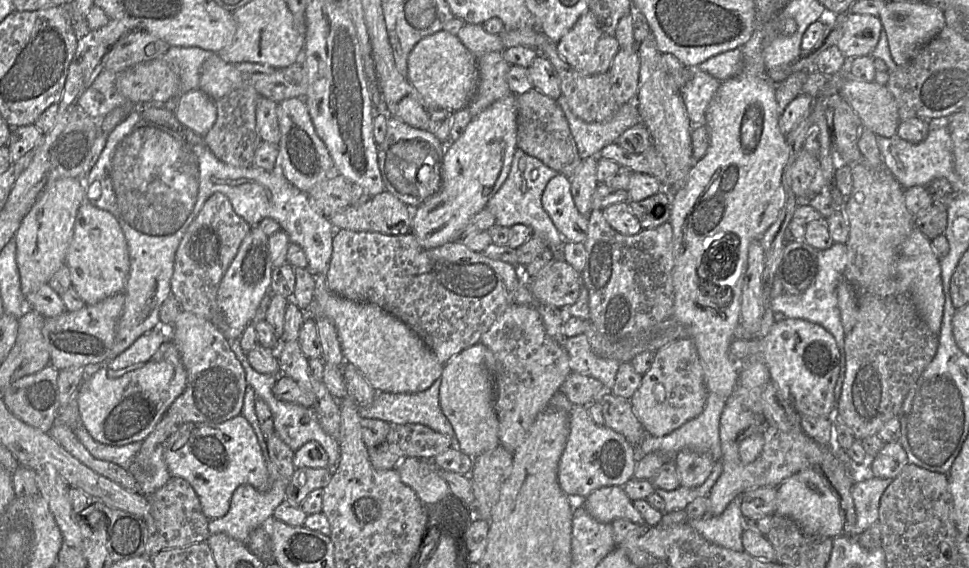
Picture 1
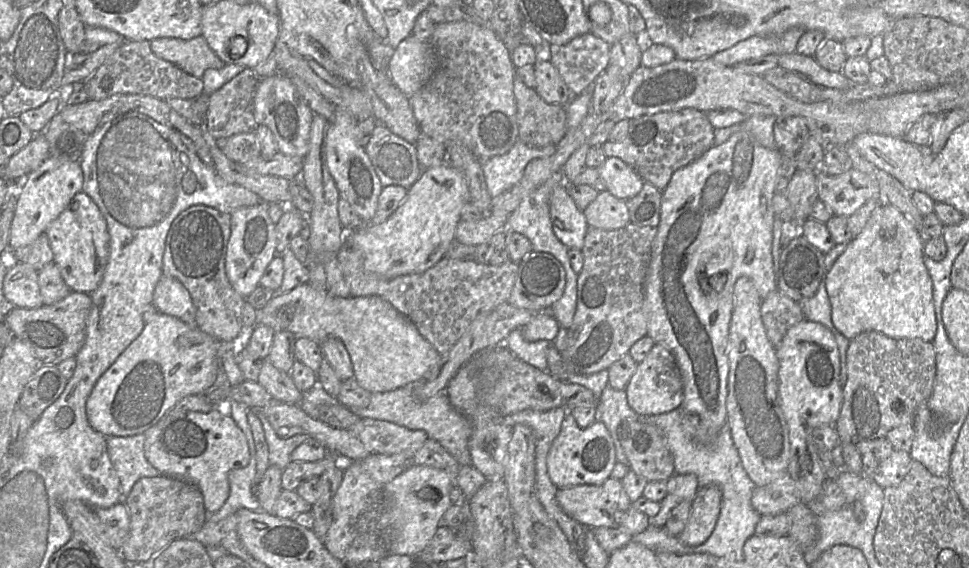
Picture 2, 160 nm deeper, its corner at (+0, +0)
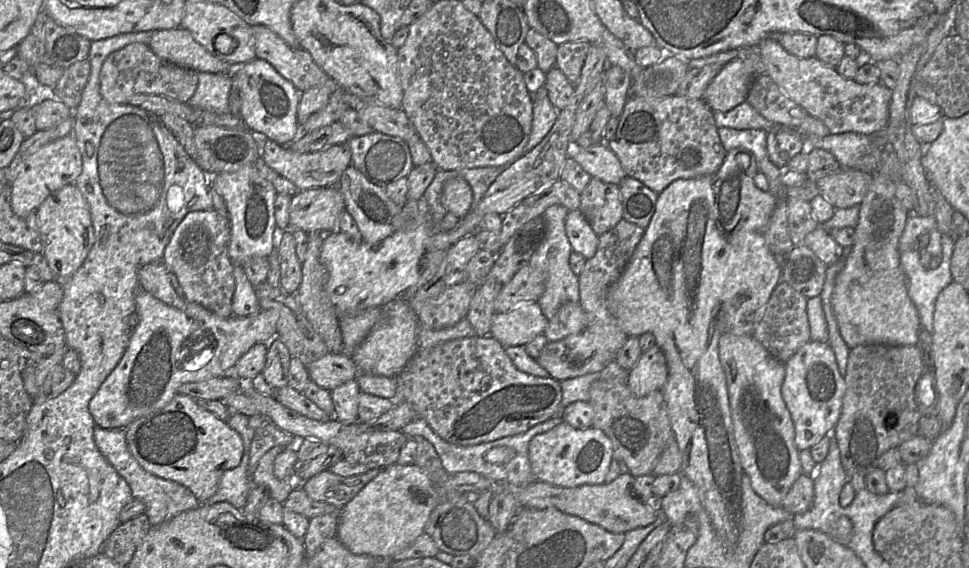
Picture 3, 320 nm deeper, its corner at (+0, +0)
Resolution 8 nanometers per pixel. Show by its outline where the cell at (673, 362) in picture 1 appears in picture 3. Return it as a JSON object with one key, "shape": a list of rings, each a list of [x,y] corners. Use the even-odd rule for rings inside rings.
{"shape":[[[654,345],[642,352],[635,366],[628,371],[627,385],[636,397],[662,391],[668,377],[666,358],[662,350]]]}

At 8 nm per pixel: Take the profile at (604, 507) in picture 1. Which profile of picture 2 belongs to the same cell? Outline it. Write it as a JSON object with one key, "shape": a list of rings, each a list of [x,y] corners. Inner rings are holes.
{"shape":[[[608,478],[601,485],[583,484],[559,488],[556,492],[556,500],[567,515],[585,527],[617,528],[626,530],[634,536],[643,532],[650,525],[650,518],[632,506],[621,480],[614,478]]]}

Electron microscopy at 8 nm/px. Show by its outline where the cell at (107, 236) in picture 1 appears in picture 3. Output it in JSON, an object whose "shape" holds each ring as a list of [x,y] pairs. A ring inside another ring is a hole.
{"shape":[[[65,185],[50,194],[35,212],[43,243],[42,254],[57,279],[68,279],[83,264],[94,244],[94,228],[85,197],[74,185]]]}

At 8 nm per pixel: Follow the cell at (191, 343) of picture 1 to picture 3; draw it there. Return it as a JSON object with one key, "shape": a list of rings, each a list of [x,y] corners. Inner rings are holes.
{"shape":[[[162,260],[141,266],[137,272],[140,289],[167,305],[182,308],[186,304],[176,276]]]}

